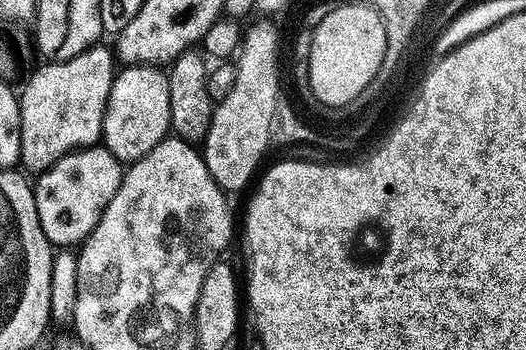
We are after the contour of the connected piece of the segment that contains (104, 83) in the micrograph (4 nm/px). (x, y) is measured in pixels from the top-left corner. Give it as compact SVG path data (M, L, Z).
M102 44L91 46L83 54L77 54L75 58L42 65L46 66L40 67L38 71L35 69L25 79L25 81L27 80L26 87L23 88L22 94L20 90L20 109L18 111L20 152L22 153L20 162L23 167L26 165L28 169L34 170L33 172L47 170L65 154L93 146L101 139L102 117L106 111L106 101L110 95L110 86L114 83L116 73L115 55L111 51L109 54Z

